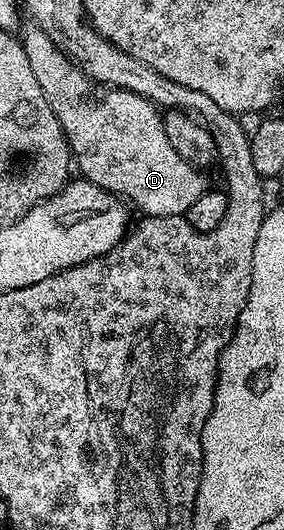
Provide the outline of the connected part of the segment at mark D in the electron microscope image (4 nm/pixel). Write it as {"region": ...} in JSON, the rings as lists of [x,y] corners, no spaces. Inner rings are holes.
{"region":[[[26,23],[24,32],[20,42],[25,47],[27,62],[31,62],[39,90],[51,102],[51,110],[55,110],[55,118],[59,118],[65,131],[76,171],[78,168],[84,179],[121,197],[145,216],[184,216],[199,194],[207,191],[201,173],[204,171],[171,146],[165,117],[157,105],[122,88],[109,88],[101,90],[98,96],[89,96],[89,76],[77,68],[40,25]]]}

